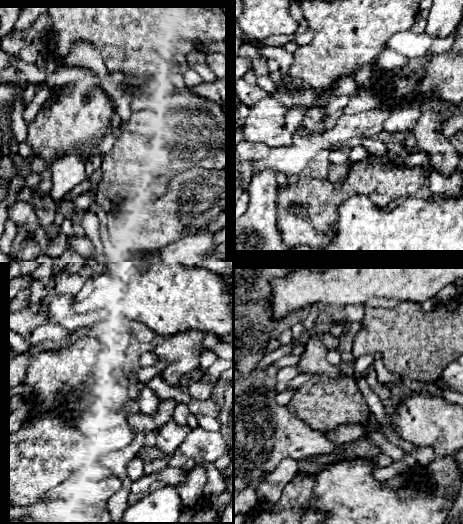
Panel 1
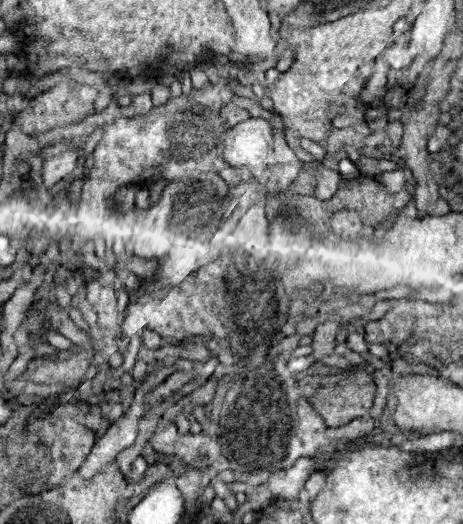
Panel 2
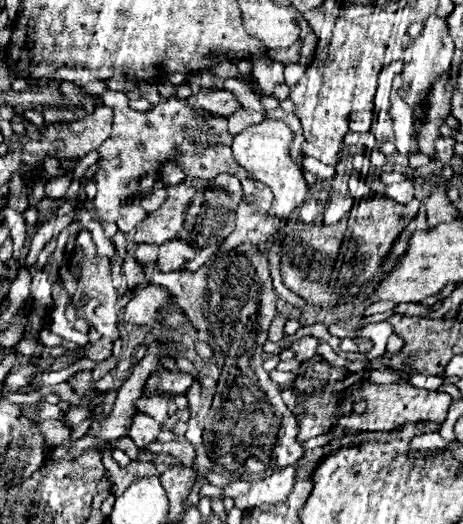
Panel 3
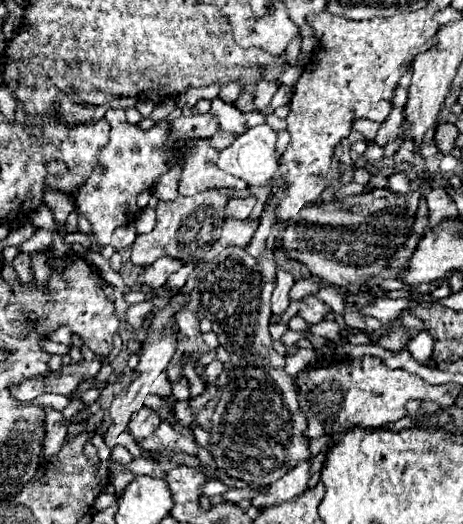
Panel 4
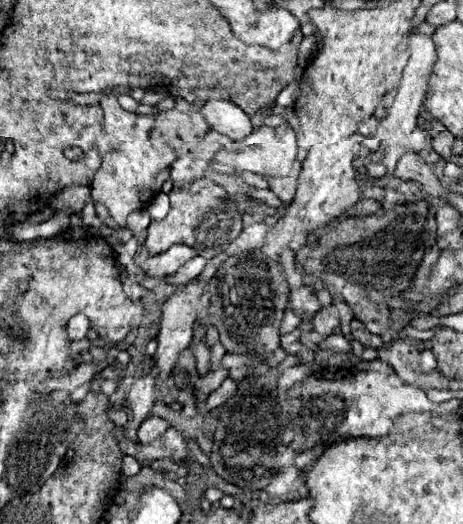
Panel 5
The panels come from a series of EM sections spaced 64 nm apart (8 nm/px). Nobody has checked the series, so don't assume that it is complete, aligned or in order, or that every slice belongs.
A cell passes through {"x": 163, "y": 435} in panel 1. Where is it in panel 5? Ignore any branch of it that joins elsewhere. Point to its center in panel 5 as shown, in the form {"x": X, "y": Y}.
{"x": 154, "y": 428}

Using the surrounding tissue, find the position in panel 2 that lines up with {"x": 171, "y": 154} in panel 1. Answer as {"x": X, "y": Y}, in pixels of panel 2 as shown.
{"x": 171, "y": 155}

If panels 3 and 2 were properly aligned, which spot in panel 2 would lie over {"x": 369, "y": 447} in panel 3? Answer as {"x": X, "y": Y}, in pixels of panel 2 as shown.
{"x": 386, "y": 442}

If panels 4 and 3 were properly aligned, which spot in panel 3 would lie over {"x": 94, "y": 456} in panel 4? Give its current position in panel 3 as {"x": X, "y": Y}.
{"x": 103, "y": 444}

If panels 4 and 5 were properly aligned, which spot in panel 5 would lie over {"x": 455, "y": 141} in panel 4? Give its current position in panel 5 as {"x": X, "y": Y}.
{"x": 454, "y": 148}

